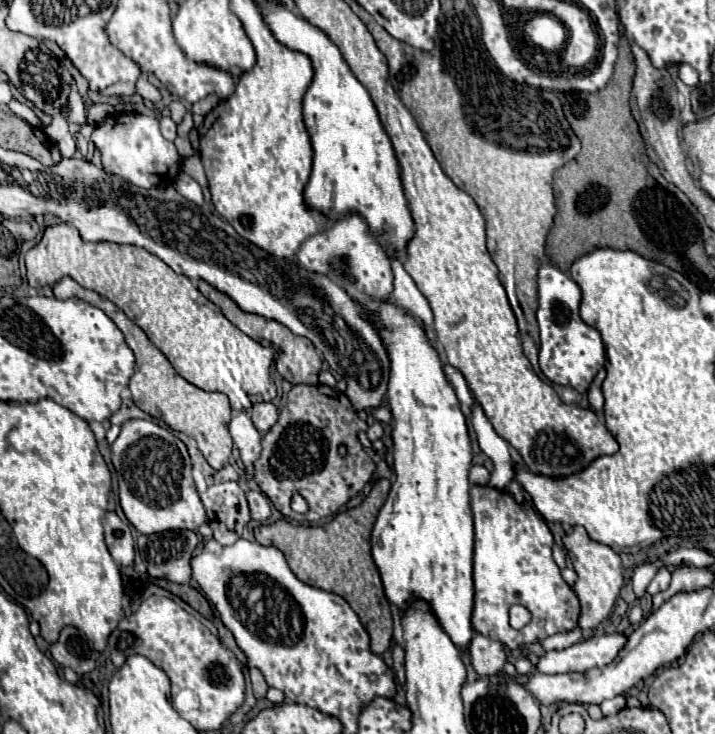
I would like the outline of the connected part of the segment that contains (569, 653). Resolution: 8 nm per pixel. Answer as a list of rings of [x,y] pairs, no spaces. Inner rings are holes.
[[[601,634],[589,640],[577,642],[563,650],[551,650],[539,656],[537,672],[541,674],[567,674],[585,672],[595,666],[605,666],[613,662],[619,650],[625,646],[627,638],[623,634]]]

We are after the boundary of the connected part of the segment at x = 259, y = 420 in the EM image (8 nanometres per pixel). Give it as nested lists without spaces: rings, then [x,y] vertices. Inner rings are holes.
[[[255,402],[253,404],[253,424],[259,432],[267,432],[277,422],[277,406],[271,402]]]

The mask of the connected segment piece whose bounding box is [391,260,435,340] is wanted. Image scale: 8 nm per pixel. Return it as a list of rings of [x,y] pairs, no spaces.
[[[391,260],[391,268],[393,268],[393,276],[395,276],[395,282],[393,282],[393,292],[391,292],[391,300],[407,310],[411,310],[425,326],[427,330],[427,336],[431,340],[435,340],[435,332],[431,328],[431,322],[433,322],[433,312],[429,308],[429,302],[425,300],[425,296],[417,290],[413,278],[405,272],[403,268],[403,262],[401,260]]]

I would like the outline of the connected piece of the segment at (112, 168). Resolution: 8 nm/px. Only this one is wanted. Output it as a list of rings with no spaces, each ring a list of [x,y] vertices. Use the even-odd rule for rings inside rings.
[[[115,114],[93,130],[93,142],[101,152],[105,172],[117,174],[135,186],[165,186],[179,174],[181,156],[177,154],[175,144],[161,136],[159,120],[153,116]]]

